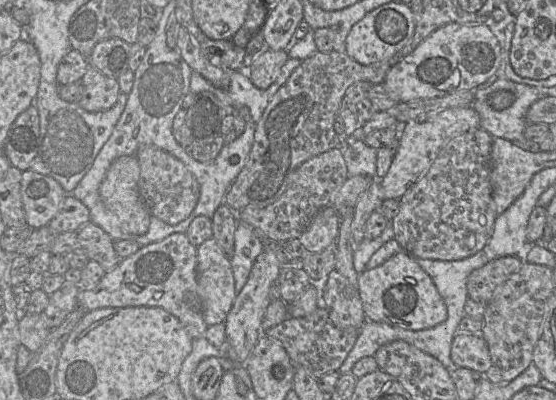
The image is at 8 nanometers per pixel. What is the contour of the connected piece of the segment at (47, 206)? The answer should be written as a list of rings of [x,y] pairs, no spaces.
[[[30,169],[22,172],[22,203],[27,225],[34,230],[47,226],[58,213],[66,195],[55,179]]]

